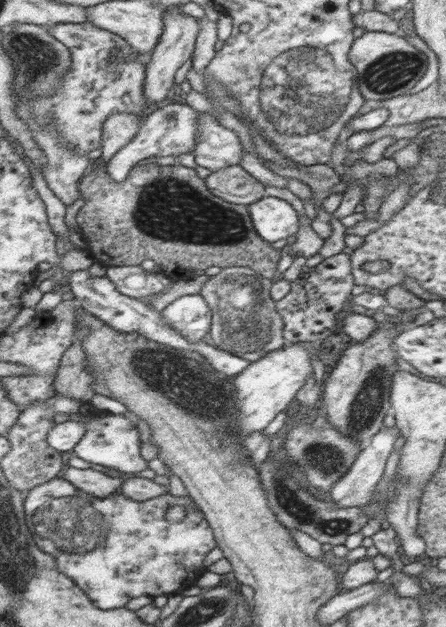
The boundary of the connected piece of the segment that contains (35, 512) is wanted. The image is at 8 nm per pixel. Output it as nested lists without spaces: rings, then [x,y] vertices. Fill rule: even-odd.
[[[57,477],[31,489],[24,505],[25,525],[33,535],[35,547],[57,558],[59,570],[74,579],[99,609],[125,608],[131,599],[143,595],[169,597],[178,591],[186,593],[203,576],[207,553],[217,547],[213,530],[189,496],[166,494],[148,501],[133,501],[118,491],[113,496],[95,497],[67,479]],[[176,504],[185,509],[181,522],[167,520],[169,509]]]

